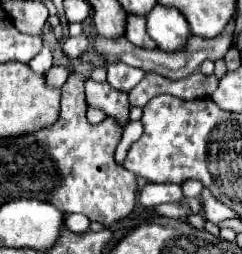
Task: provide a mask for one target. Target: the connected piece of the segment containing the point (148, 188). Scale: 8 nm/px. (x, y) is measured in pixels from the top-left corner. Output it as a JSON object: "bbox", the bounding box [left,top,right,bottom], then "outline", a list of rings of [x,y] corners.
{"bbox":[140,182,182,208],"outline":[[[148,182],[140,190],[140,204],[144,208],[154,208],[164,202],[178,202],[182,198],[182,188],[180,184],[154,184]]]}

